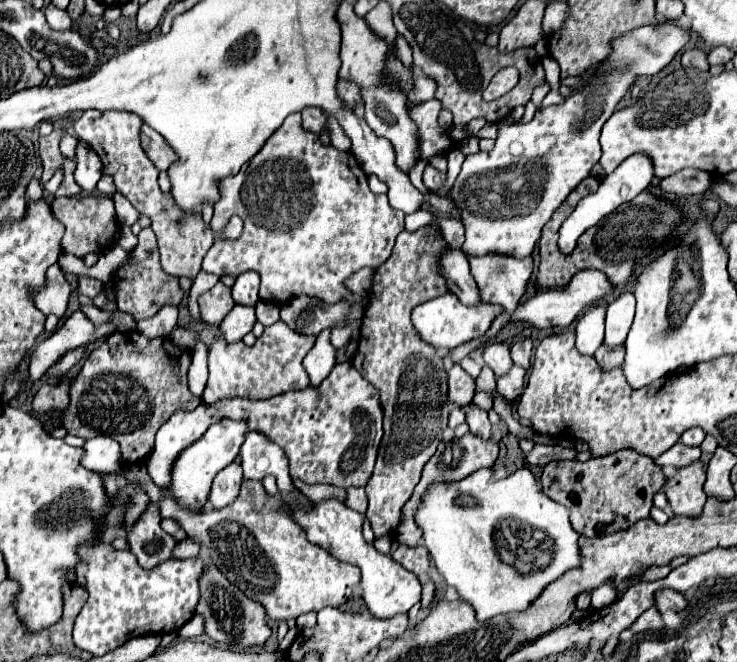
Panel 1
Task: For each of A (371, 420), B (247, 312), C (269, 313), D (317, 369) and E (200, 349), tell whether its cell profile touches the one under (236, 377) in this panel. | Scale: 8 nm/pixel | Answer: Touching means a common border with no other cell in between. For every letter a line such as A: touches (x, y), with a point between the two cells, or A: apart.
A: touches (255, 399)
B: touches (226, 339)
C: touches (273, 323)
D: touches (304, 358)
E: touches (207, 371)

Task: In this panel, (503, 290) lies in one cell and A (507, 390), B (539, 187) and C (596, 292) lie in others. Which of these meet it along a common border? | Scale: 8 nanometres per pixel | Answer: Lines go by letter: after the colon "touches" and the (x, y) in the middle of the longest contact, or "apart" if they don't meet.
A: apart
B: touches (499, 254)
C: touches (511, 313)

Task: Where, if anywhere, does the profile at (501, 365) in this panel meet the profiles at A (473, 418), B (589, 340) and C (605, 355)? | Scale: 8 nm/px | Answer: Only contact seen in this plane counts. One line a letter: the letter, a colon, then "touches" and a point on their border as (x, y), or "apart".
A: apart
B: apart
C: apart

